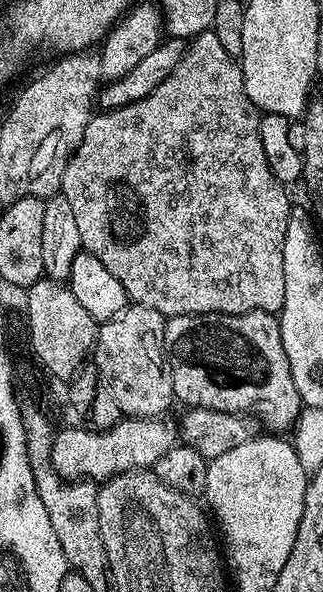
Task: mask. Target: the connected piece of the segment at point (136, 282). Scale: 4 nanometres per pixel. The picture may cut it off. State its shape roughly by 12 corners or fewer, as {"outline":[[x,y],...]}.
{"outline":[[212,30],[61,194],[131,303],[278,313],[293,200]]}

